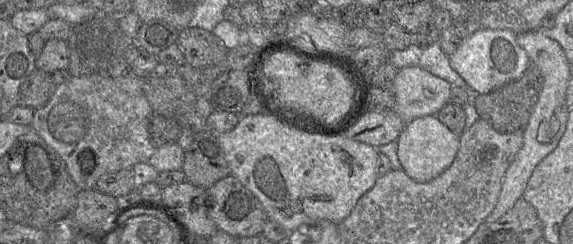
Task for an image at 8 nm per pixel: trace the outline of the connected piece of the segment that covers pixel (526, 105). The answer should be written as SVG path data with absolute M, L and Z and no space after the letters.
M529 63L519 79L504 83L502 86L486 94L474 97L474 106L480 117L494 130L500 133L523 131L538 101L543 86L543 77L538 67Z

